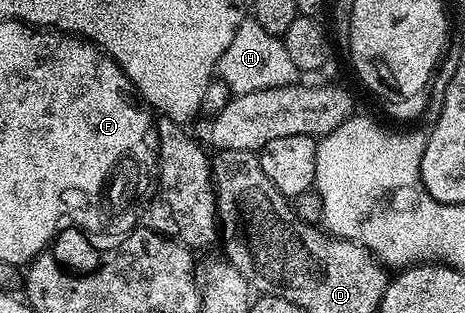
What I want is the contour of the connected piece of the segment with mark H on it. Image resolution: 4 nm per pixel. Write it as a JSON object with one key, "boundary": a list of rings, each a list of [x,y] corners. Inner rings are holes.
{"boundary":[[[247,18],[240,22],[236,38],[228,42],[228,50],[218,60],[217,75],[227,84],[231,93],[237,95],[252,94],[253,91],[268,90],[270,87],[293,85],[296,69],[292,58],[288,58],[286,41],[281,36],[268,34],[260,22]]]}

